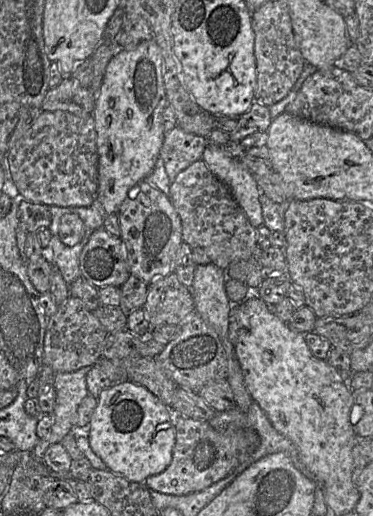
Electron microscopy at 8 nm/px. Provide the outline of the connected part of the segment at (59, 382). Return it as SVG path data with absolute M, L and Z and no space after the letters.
M83 367L74 372L55 374L54 424L48 439L40 439L31 451L35 456L43 458L46 450L52 444L60 443L74 428L77 410L82 401L89 395L86 383L89 370L90 367Z

